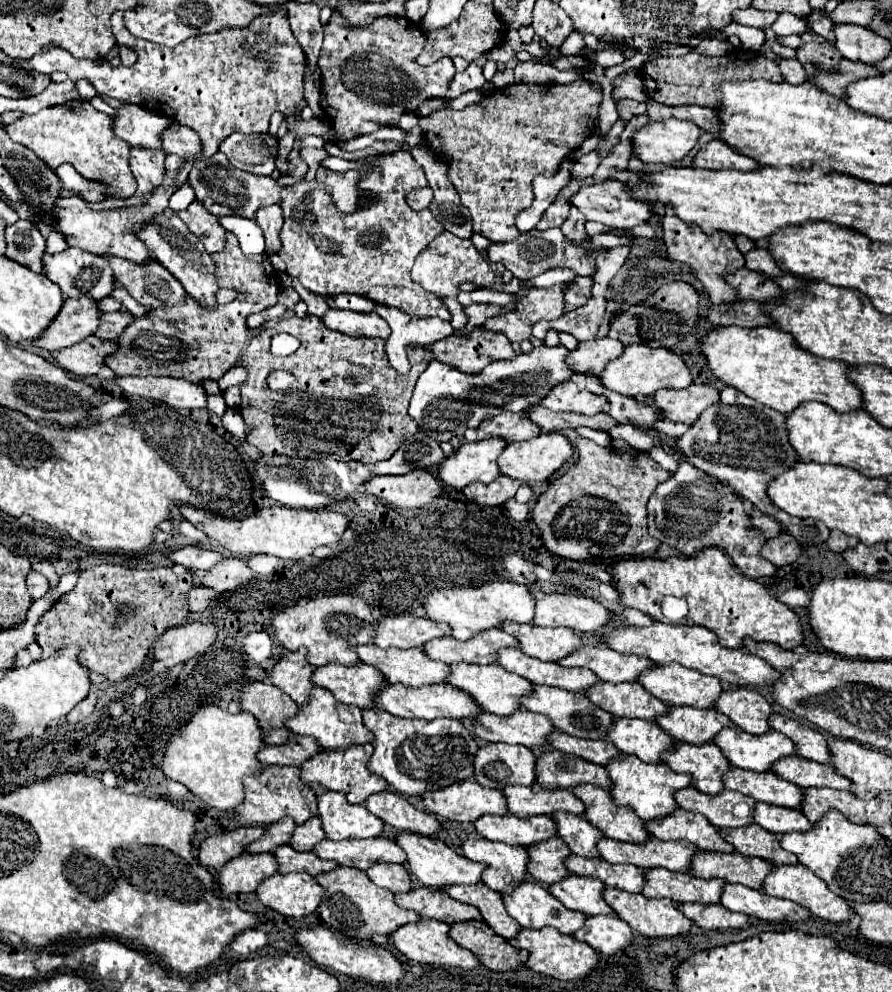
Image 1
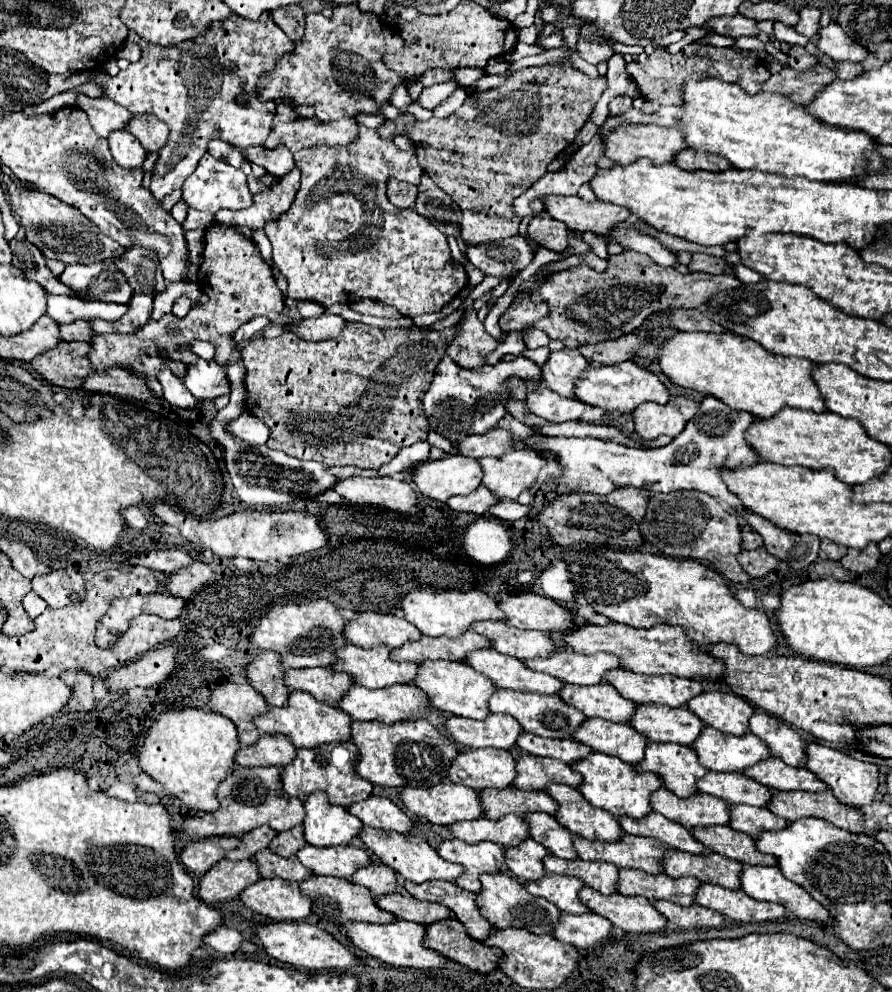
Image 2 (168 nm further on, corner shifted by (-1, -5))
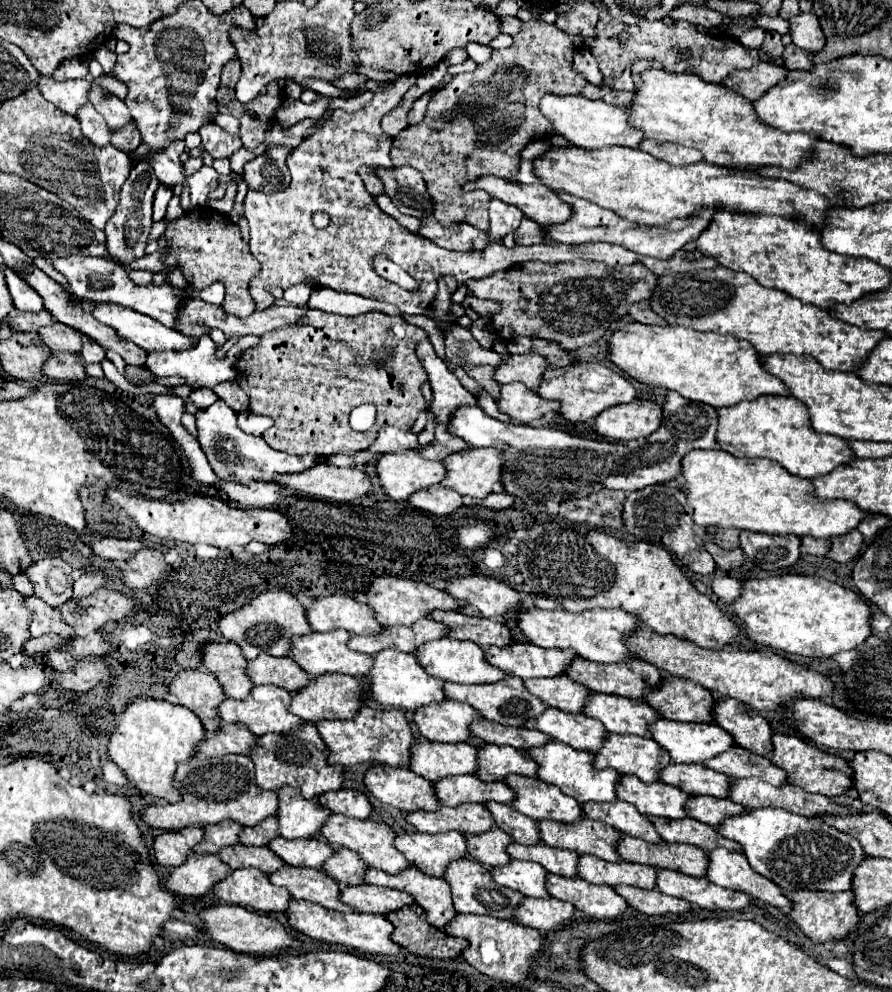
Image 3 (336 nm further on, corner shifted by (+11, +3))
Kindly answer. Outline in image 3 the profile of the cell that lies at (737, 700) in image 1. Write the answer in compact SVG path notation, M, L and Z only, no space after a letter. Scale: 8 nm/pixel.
M662 674L662 684L644 696L662 718L678 722L714 722L714 696L700 684Z

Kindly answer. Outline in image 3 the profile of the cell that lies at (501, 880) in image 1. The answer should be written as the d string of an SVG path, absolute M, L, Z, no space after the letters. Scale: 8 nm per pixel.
M408 832L396 838L396 848L422 872L436 878L444 876L444 868L448 868L452 860L468 856L466 836L462 832Z

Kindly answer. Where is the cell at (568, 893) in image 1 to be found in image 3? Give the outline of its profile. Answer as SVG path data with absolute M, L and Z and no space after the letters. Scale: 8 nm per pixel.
M512 860L512 864L494 868L492 878L500 886L508 886L512 890L524 892L524 896L548 898L548 896L544 896L544 894L548 894L548 890L546 890L548 872L544 872L544 868L540 868L540 864L536 864L536 862Z

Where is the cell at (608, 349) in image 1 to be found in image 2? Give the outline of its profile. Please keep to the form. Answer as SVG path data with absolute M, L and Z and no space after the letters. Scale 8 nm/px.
M560 350L560 352L552 352L546 360L546 364L542 364L542 376L536 382L536 386L546 386L552 392L558 392L560 396L574 396L574 382L580 376L580 370L588 368L588 360L584 360L584 356L580 356L580 352L576 350Z

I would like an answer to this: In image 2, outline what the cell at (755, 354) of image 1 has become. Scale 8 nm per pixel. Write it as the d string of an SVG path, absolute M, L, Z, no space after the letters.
M676 332L662 344L656 362L672 384L710 394L732 410L752 412L756 418L774 416L784 406L824 412L824 400L816 392L816 384L808 380L812 362L778 356L744 336L732 336L730 332Z

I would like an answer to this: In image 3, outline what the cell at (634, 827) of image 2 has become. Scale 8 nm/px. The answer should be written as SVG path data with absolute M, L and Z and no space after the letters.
M588 802L588 804L582 804L584 806L584 814L592 820L600 820L628 836L634 836L634 838L642 838L646 842L652 842L652 844L660 844L664 840L660 840L660 834L656 832L654 824L650 822L648 816L640 814L636 806L628 804L628 802L606 802L606 804L598 804L598 802Z

